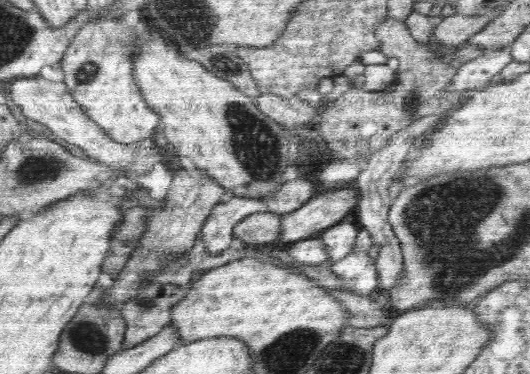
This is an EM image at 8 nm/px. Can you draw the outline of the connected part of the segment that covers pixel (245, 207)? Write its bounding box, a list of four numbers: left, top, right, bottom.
[201,195,269,255]

